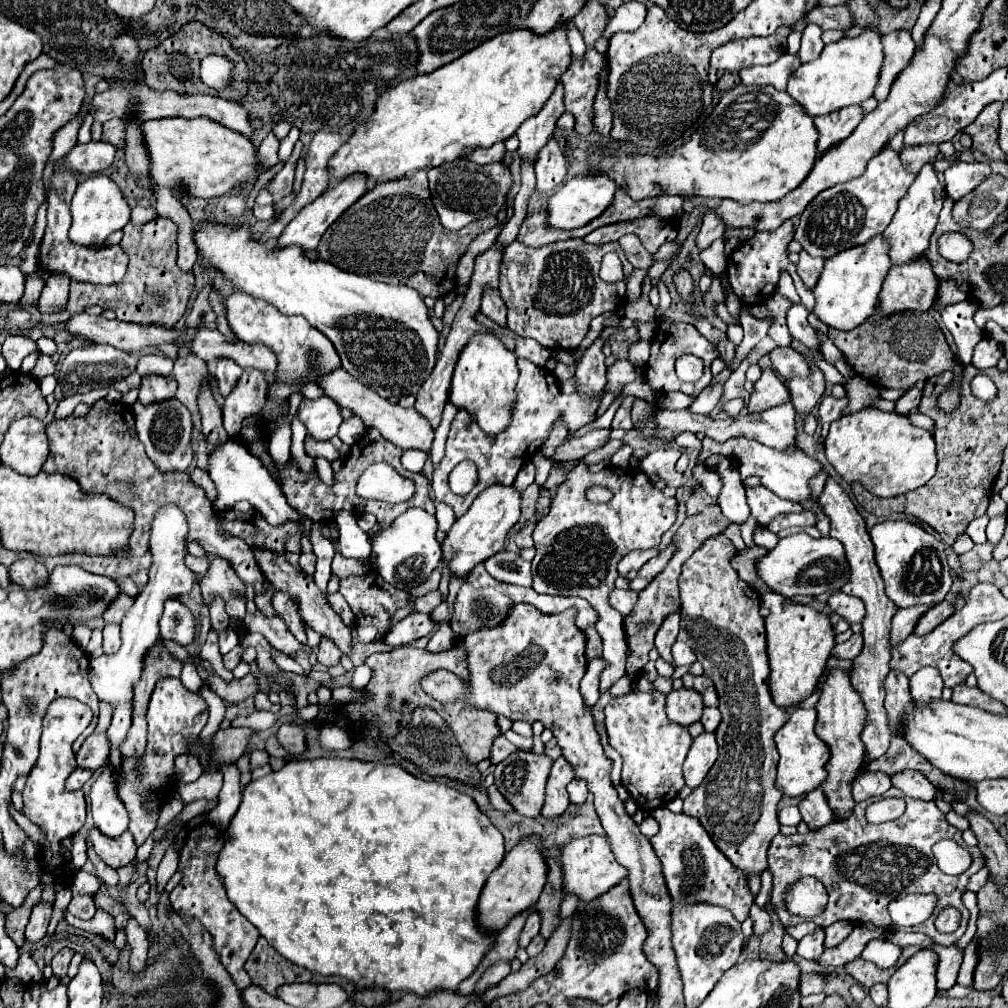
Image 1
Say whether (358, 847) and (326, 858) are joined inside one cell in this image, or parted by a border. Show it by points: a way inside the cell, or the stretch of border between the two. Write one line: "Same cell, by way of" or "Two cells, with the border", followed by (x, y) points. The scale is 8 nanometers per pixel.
Same cell, by way of (346, 855)

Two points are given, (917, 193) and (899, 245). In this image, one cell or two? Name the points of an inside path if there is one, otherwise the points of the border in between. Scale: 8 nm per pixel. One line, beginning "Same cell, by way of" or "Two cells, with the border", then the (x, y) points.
Same cell, by way of (898, 244)

